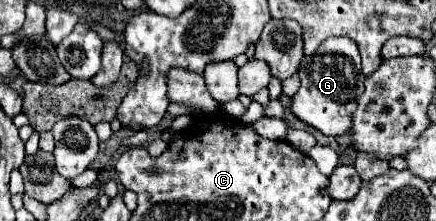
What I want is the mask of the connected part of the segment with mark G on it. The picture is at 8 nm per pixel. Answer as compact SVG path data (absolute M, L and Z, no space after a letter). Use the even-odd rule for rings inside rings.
M327 38L315 54L303 56L299 64L301 86L293 96L291 112L311 128L325 136L341 136L349 132L349 116L357 108L357 98L363 92L365 76L361 72L361 58L357 46L349 38Z

